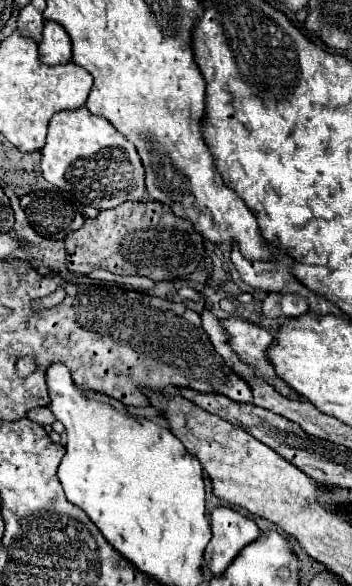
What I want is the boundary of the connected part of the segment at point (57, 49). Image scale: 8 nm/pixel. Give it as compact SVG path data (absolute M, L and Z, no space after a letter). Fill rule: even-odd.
M45 22L43 40L39 42L39 58L49 66L71 62L71 38L61 24Z

